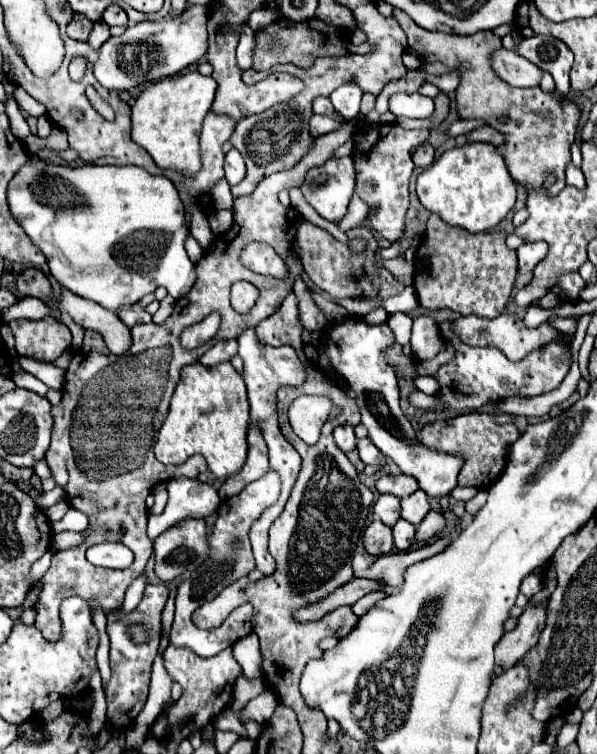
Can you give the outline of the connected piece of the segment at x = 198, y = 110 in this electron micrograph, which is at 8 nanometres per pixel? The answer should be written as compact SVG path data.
M198 71L178 73L174 77L150 83L132 107L132 139L142 145L158 167L196 173L200 169L198 137L200 127L214 103L218 83Z

